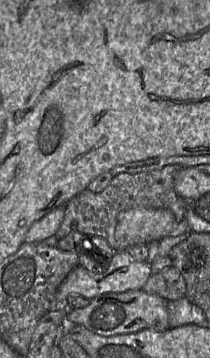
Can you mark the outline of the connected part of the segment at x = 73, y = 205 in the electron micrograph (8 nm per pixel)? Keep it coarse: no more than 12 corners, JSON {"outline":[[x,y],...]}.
{"outline":[[180,167],[120,173],[101,192],[65,204],[55,235],[104,238],[115,249],[120,212],[162,208],[177,221],[185,203],[174,189]]}

